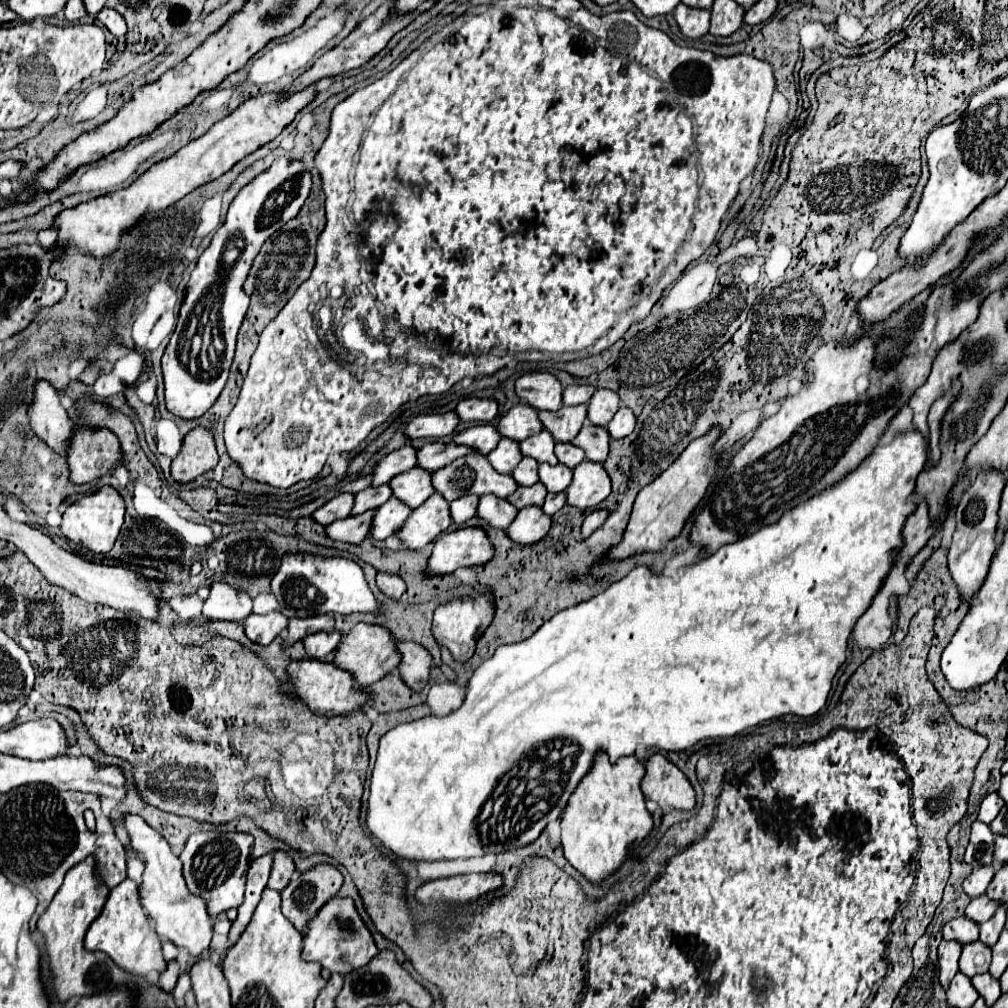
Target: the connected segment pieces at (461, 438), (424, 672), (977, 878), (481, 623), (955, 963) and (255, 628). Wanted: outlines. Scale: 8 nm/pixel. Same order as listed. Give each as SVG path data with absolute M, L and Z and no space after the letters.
M475 425L469 427L461 433L457 433L453 437L453 443L459 445L471 445L475 449L479 449L483 455L489 455L489 451L493 451L493 447L499 443L501 433L495 425Z
M401 641L397 643L397 647L399 653L403 655L403 661L399 665L399 675L411 689L421 691L431 677L431 667L433 667L431 653L423 645L413 641Z
M987 865L987 867L975 867L973 873L963 881L963 889L969 897L977 897L983 895L987 891L987 885L991 883L995 875L995 867Z
M479 595L475 599L455 599L447 605L441 605L435 609L433 617L433 635L441 647L447 647L455 661L467 661L475 653L475 643L481 631L489 625L493 619L493 605L489 603L487 595Z
M947 939L941 941L941 945L939 945L939 969L941 969L939 981L945 989L949 987L951 979L959 971L959 955L961 955L959 941L947 941Z
M273 611L267 615L255 615L251 613L245 619L245 633L251 641L269 645L283 629L287 629L289 619L281 611Z

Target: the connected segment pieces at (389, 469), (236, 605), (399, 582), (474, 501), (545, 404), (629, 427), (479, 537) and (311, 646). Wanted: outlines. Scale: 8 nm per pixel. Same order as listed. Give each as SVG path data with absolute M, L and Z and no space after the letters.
M405 445L393 453L389 453L373 473L373 487L389 483L395 475L405 473L417 465L417 449L413 445Z
M223 581L211 585L211 593L203 605L203 617L223 621L243 621L251 613L251 597Z
M379 573L379 575L377 575L377 587L379 587L379 591L381 591L385 597L389 597L389 599L393 599L393 601L399 601L401 595L405 593L405 583L403 583L403 579L397 577L397 575L389 575L389 573Z
M463 495L463 497L455 499L451 505L451 519L457 525L463 525L467 519L471 519L477 513L477 505L479 505L477 495Z
M525 373L515 381L515 391L521 401L529 403L535 409L557 411L561 407L563 387L561 381L551 373Z
M621 407L621 409L615 413L615 417L609 421L607 431L609 431L609 435L611 435L613 439L627 437L627 435L633 431L635 421L637 421L635 413L633 413L629 407Z
M461 527L435 541L429 559L431 573L453 573L459 567L483 565L493 559L495 547L483 527Z
M319 631L319 633L303 639L303 643L305 643L305 651L311 659L323 659L325 655L329 655L331 651L337 649L339 639L341 639L341 635L337 631L331 631L331 633Z

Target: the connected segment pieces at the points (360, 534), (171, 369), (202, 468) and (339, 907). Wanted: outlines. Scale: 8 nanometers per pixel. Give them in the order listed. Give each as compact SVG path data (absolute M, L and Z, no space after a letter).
M375 509L365 511L361 515L351 515L349 519L337 519L335 523L331 523L327 527L327 535L335 541L345 541L345 543L359 545L371 533L373 515L375 515Z
M287 157L275 163L231 201L225 223L217 229L211 245L199 257L179 311L177 327L163 353L163 379L167 409L183 419L201 417L225 387L235 353L235 337L249 309L243 283L255 255L267 237L279 231L303 207L311 189L311 173Z
M195 427L185 435L183 447L171 463L171 475L179 483L189 483L197 475L213 469L217 463L219 453L213 433L207 427Z
M331 897L309 921L307 931L303 933L303 951L301 957L307 961L321 963L323 969L339 975L347 975L363 965L367 965L379 953L371 931L363 923L361 915L355 909L355 901L351 897Z

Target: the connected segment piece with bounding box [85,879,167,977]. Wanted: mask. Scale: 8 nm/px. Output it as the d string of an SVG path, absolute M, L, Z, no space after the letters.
M131 879L121 881L115 889L109 891L107 903L101 911L101 915L91 923L89 931L85 935L85 949L87 951L103 951L107 953L121 969L147 977L149 973L163 973L167 969L167 963L161 953L161 941L155 931L147 925L147 915L143 913L143 907L139 903L137 883Z

